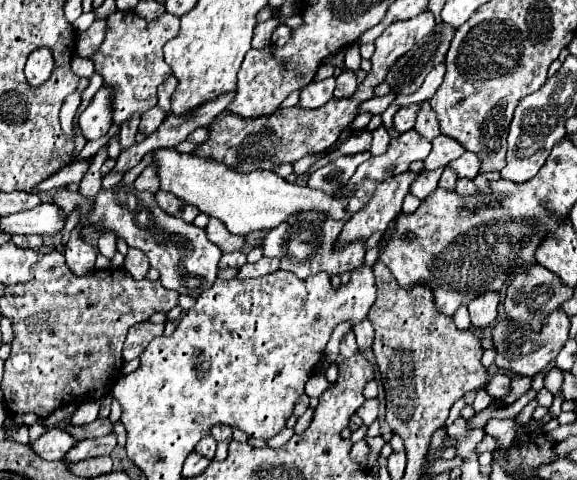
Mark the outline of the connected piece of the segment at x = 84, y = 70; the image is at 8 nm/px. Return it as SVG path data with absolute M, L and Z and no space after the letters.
M74 58L74 60L72 60L72 70L74 70L78 76L86 76L86 78L90 78L90 76L94 74L94 64L92 64L92 60Z

